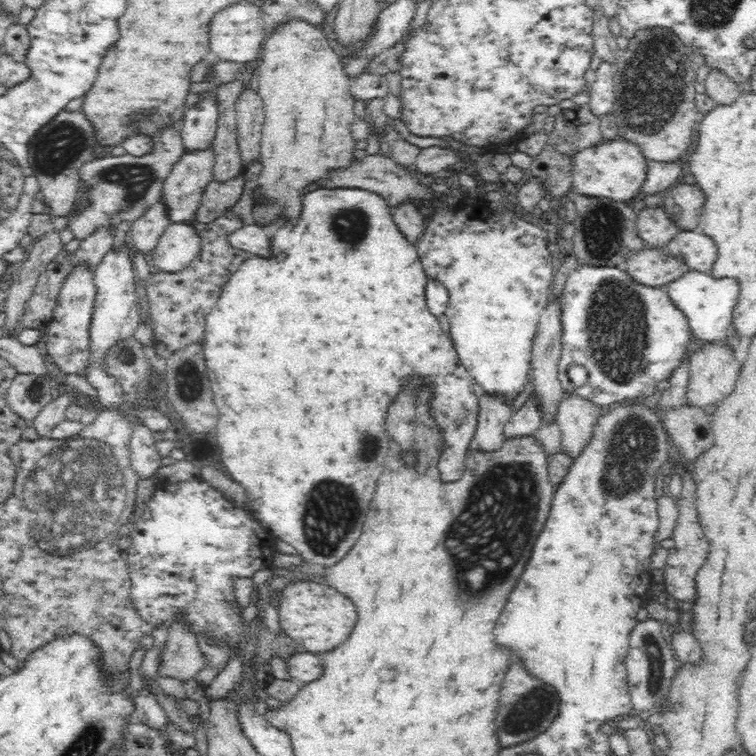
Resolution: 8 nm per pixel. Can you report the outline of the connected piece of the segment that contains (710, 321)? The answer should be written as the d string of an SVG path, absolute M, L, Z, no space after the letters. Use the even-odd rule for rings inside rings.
M690 271L664 286L672 303L686 315L690 332L705 343L724 342L732 332L732 318L740 292L734 278L715 278L711 271Z

